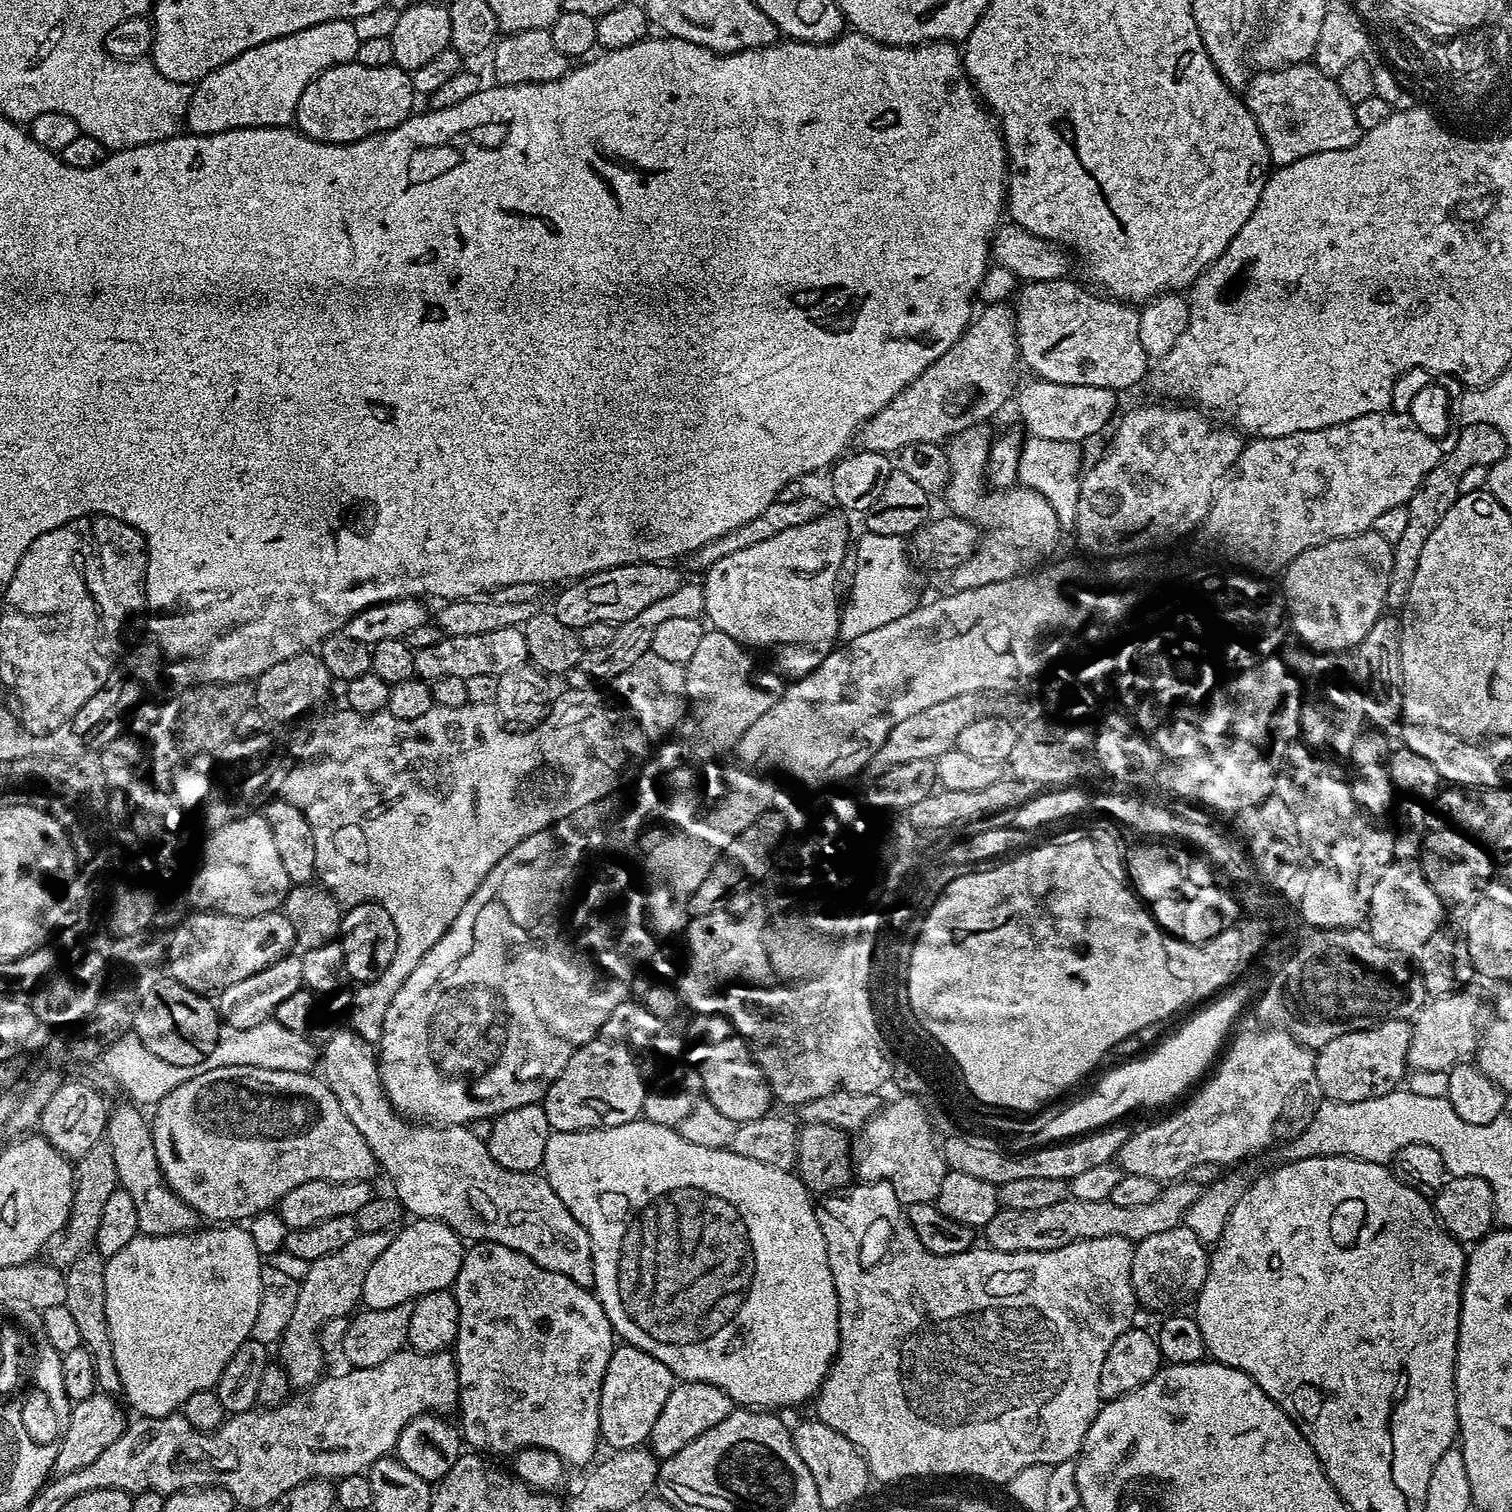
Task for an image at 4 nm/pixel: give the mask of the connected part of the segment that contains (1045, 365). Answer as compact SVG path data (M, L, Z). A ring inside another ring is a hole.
M1065 278L1028 282L1015 293L1016 341L1020 347L1020 359L1023 367L1032 371L1033 377L1070 386L1102 386L1120 394L1123 388L1134 387L1150 372L1150 358L1146 350L1142 350L1138 335L1140 314L1131 303L1088 288L1075 284L1072 278Z

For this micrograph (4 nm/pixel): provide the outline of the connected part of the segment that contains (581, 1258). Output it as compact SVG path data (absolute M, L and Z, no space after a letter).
M344 1026L341 1032L336 1032L328 1041L325 1042L324 1048L322 1044L322 1068L324 1064L324 1072L322 1071L322 1079L328 1085L329 1090L334 1094L334 1098L338 1098L338 1106L342 1106L342 1110L346 1110L346 1118L350 1118L350 1122L354 1122L358 1134L362 1134L362 1138L366 1138L366 1146L370 1146L370 1150L374 1154L377 1165L388 1175L388 1180L392 1183L391 1191L400 1202L400 1207L405 1213L413 1212L413 1217L421 1220L441 1220L446 1226L450 1226L465 1241L479 1242L481 1240L489 1240L498 1246L510 1246L510 1250L518 1250L518 1254L526 1254L526 1258L530 1258L534 1262L538 1262L538 1266L542 1266L546 1270L554 1270L558 1274L562 1274L566 1278L570 1278L574 1282L578 1282L578 1286L583 1288L592 1288L592 1243L586 1234L586 1230L578 1221L572 1217L570 1210L566 1210L566 1206L562 1202L562 1198L558 1198L558 1194L554 1194L554 1190L550 1186L550 1182L543 1174L536 1172L511 1172L502 1166L498 1166L498 1162L494 1162L494 1158L490 1158L490 1150L487 1143L483 1139L480 1140L472 1133L471 1127L463 1124L446 1124L443 1126L433 1126L431 1124L421 1123L419 1126L413 1126L405 1117L393 1108L388 1096L384 1092L384 1087L380 1081L380 1065L378 1063L378 1052L374 1047L373 1041L364 1040L352 1031L351 1027Z

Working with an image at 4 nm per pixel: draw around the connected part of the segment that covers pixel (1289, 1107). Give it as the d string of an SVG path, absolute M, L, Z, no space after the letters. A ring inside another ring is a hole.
M1275 1026L1260 1033L1244 1032L1230 1044L1228 1053L1227 1048L1223 1053L1224 1061L1222 1056L1215 1065L1216 1073L1214 1068L1199 1085L1200 1093L1185 1108L1129 1135L1118 1157L1125 1173L1175 1182L1202 1162L1236 1164L1251 1152L1260 1152L1271 1144L1283 1145L1304 1133L1322 1103L1316 1052Z

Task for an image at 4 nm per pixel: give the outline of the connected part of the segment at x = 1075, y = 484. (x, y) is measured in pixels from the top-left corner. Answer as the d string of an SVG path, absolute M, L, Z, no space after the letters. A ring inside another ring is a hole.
M1029 435L1020 452L1020 461L1016 475L1019 483L1026 488L1033 488L1042 494L1058 514L1061 529L1072 530L1076 527L1078 518L1078 494L1080 493L1080 448L1077 442L1058 442Z

